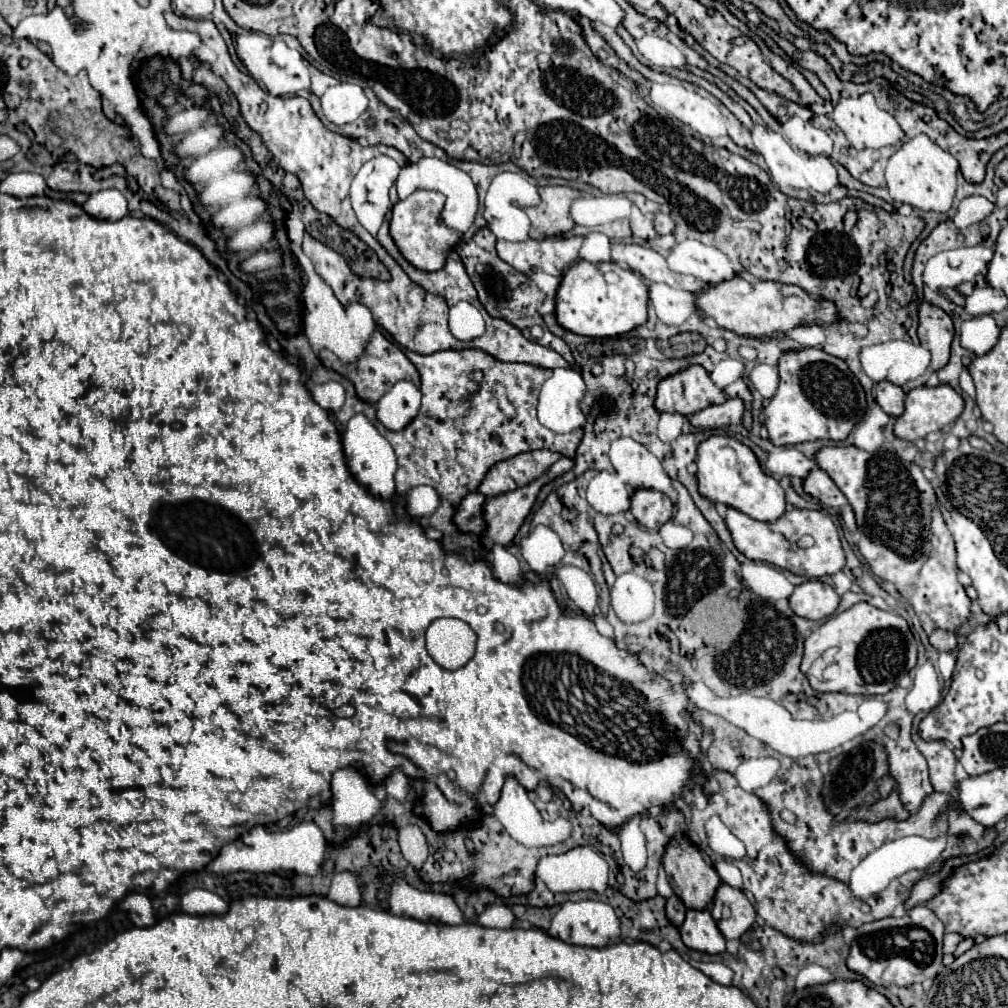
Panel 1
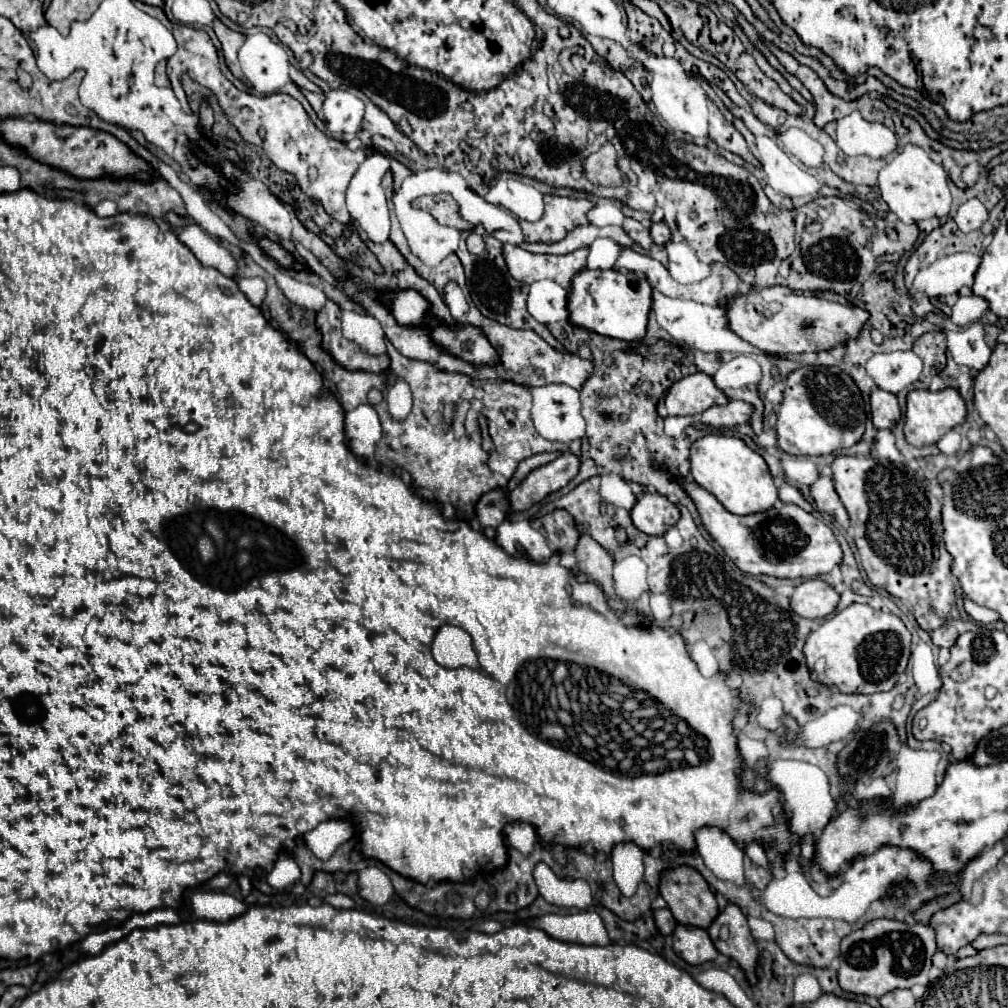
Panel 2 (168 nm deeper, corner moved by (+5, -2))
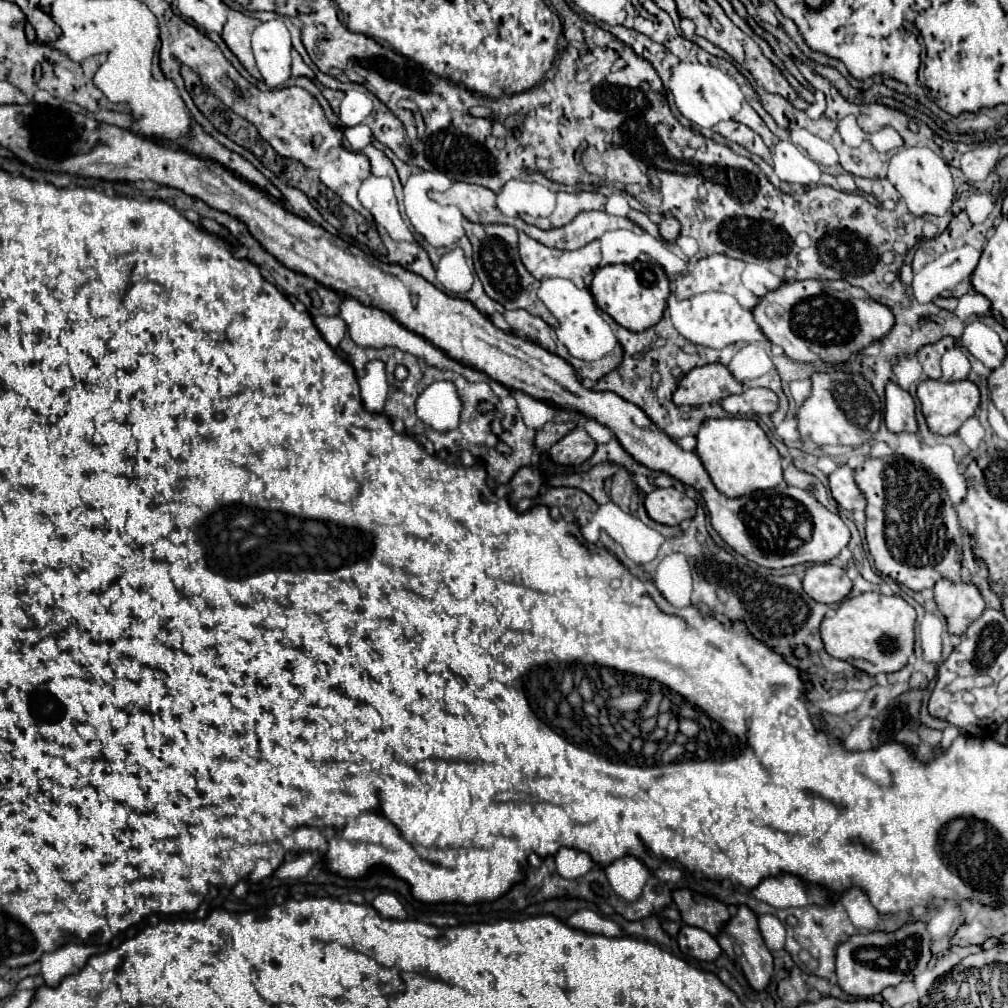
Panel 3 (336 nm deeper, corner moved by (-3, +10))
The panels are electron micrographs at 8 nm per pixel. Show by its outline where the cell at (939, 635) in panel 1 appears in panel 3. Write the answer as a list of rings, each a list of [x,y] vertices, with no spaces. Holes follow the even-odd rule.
[[[941,578],[935,584],[935,602],[947,618],[949,634],[965,634],[967,628],[983,614],[985,602],[979,588],[973,582],[951,582]]]

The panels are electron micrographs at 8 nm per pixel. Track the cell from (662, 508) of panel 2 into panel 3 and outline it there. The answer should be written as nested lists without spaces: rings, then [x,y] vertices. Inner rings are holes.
[[[655,488],[645,496],[647,514],[667,526],[679,526],[683,520],[695,516],[697,504],[685,494],[675,488]]]

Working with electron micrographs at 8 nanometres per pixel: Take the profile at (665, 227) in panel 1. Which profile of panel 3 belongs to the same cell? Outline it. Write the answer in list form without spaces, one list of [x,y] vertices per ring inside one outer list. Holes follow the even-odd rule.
[[[665,214],[665,216],[663,216],[663,220],[661,220],[661,224],[659,224],[661,238],[663,238],[663,240],[667,240],[667,242],[675,242],[675,238],[679,236],[679,228],[681,228],[679,220],[677,220],[677,218],[673,218],[671,214]]]

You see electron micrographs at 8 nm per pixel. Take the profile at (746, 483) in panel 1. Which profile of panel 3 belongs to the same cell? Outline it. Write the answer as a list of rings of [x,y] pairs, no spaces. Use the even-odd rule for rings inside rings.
[[[707,418],[703,420],[697,434],[697,456],[701,458],[711,482],[725,496],[745,496],[745,492],[755,492],[761,488],[775,488],[783,482],[781,474],[781,456],[777,448],[769,442],[763,428],[751,418]]]

